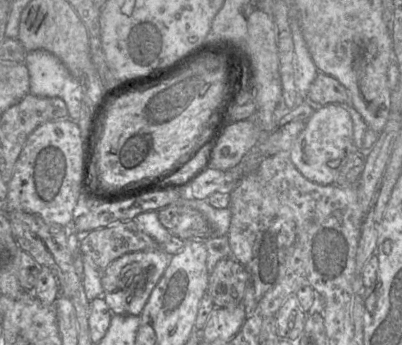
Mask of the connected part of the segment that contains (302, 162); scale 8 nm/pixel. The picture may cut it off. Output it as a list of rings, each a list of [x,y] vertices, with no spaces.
[[[341,104],[316,106],[305,128],[300,132],[289,152],[290,160],[308,180],[320,184],[334,184],[349,155],[359,149],[354,145],[353,124],[349,111]]]

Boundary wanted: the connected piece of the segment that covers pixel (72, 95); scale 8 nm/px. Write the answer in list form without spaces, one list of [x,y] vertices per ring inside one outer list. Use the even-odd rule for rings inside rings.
[[[45,50],[26,52],[24,63],[29,71],[30,93],[61,98],[66,103],[68,117],[77,121],[84,96],[80,80],[74,78],[56,56]]]

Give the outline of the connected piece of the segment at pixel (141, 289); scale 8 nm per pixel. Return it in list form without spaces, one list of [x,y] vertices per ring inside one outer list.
[[[161,247],[151,251],[129,252],[103,269],[101,272],[102,296],[112,314],[140,316],[152,290],[168,266],[170,257]]]

